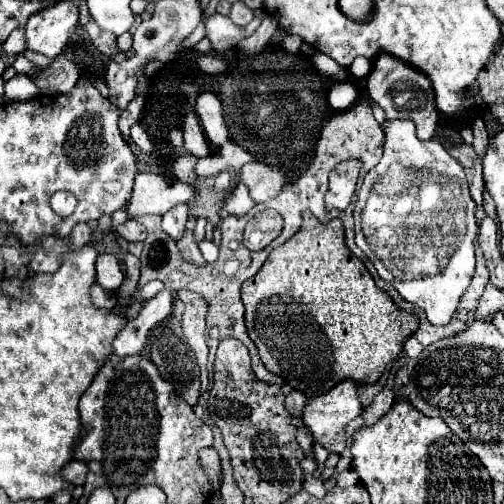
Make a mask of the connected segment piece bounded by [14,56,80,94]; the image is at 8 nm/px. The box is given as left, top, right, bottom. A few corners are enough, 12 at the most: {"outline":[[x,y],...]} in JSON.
{"outline":[[24,56],[16,72],[34,74],[42,94],[66,94],[80,78],[80,66],[62,58],[44,70]]}

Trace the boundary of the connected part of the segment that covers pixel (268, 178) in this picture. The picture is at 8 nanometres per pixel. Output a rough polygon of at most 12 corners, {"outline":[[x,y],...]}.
{"outline":[[252,162],[240,182],[256,202],[284,190],[286,174],[278,166]]}

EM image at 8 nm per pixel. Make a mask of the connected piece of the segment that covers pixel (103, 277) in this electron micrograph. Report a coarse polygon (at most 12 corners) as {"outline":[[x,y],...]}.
{"outline":[[100,252],[96,280],[118,290],[124,274],[114,254]]}

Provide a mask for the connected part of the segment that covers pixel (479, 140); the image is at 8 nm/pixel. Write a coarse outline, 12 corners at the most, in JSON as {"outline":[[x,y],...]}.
{"outline":[[482,120],[472,124],[472,148],[484,158],[490,136]]}

